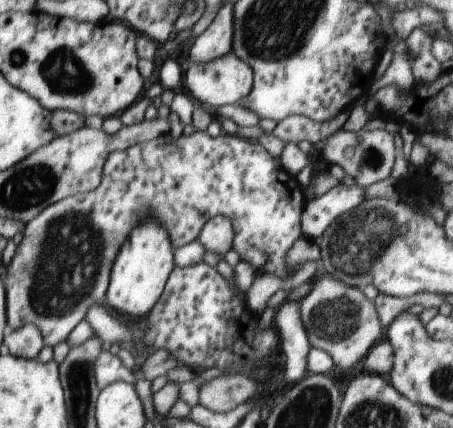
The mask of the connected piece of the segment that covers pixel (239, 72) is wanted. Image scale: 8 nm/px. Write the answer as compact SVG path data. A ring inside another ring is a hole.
M232 51L230 54L212 60L212 62L192 63L185 73L185 84L199 102L208 106L226 106L238 104L252 92L254 88L254 70L244 59L238 58Z

